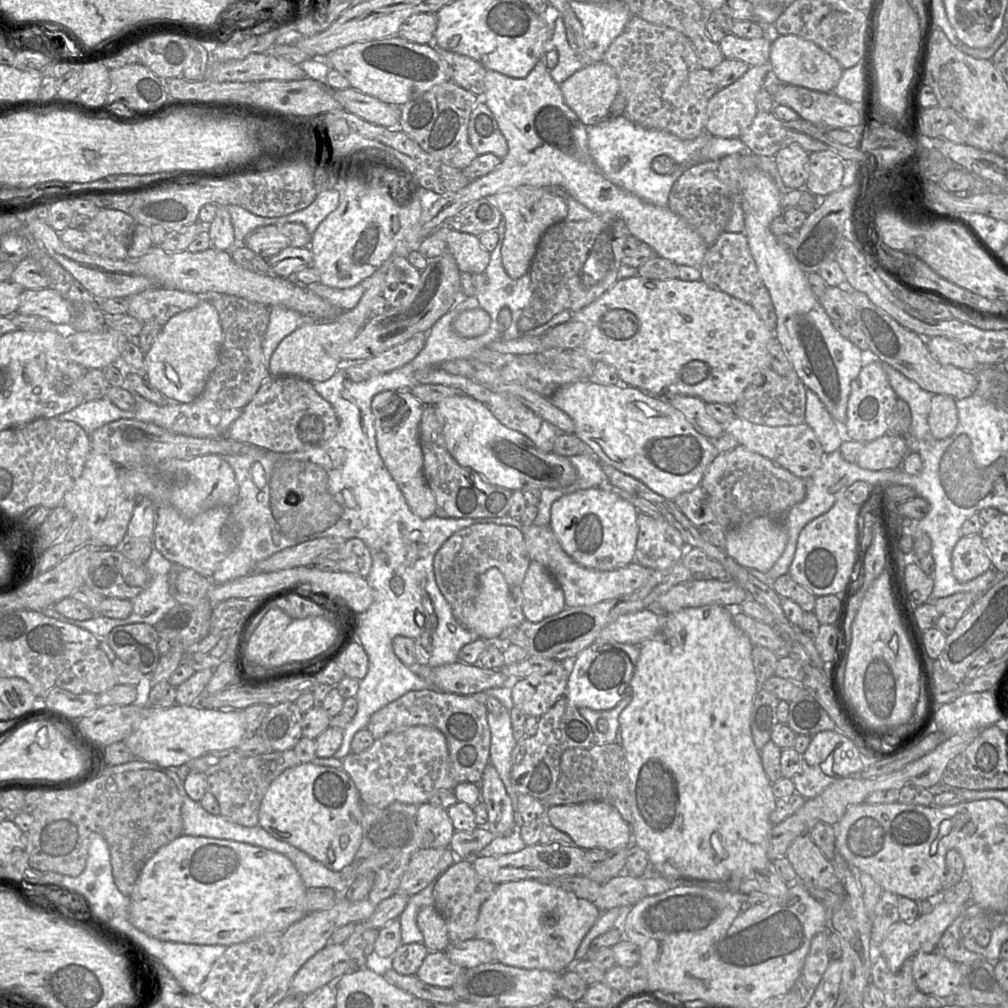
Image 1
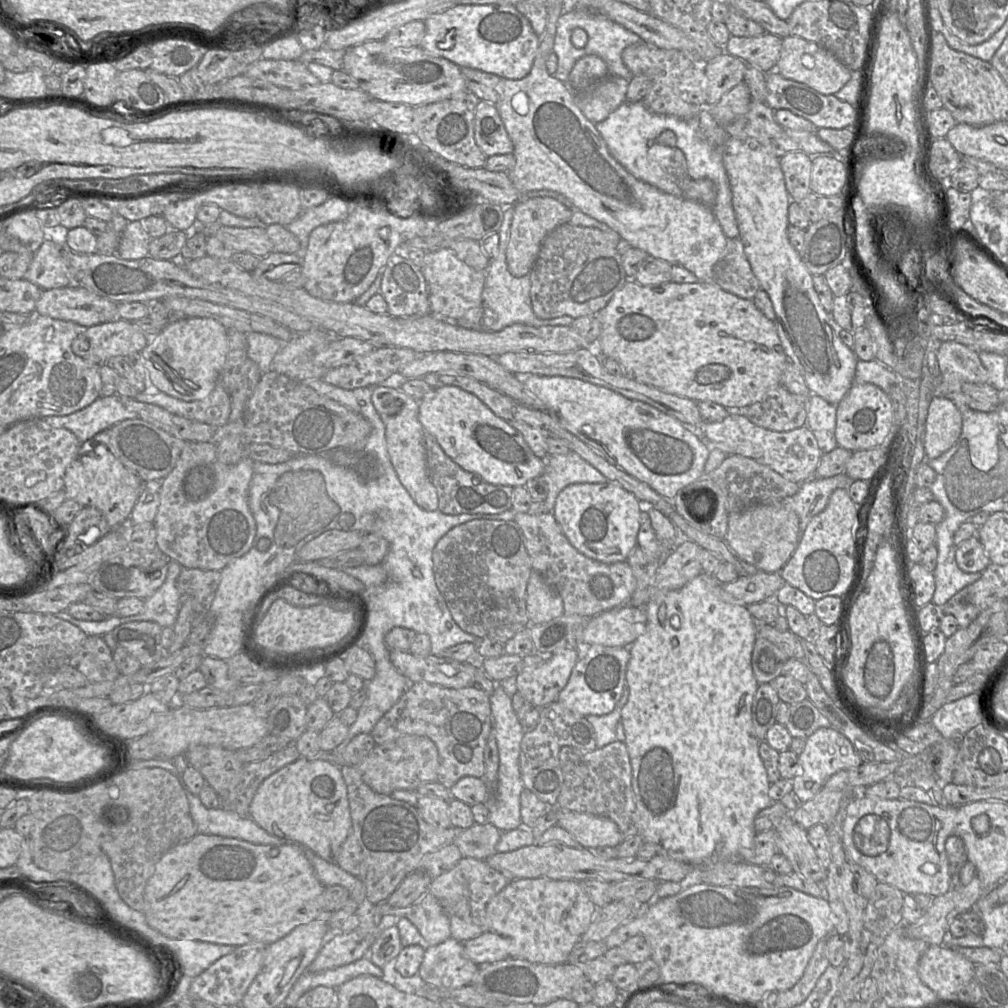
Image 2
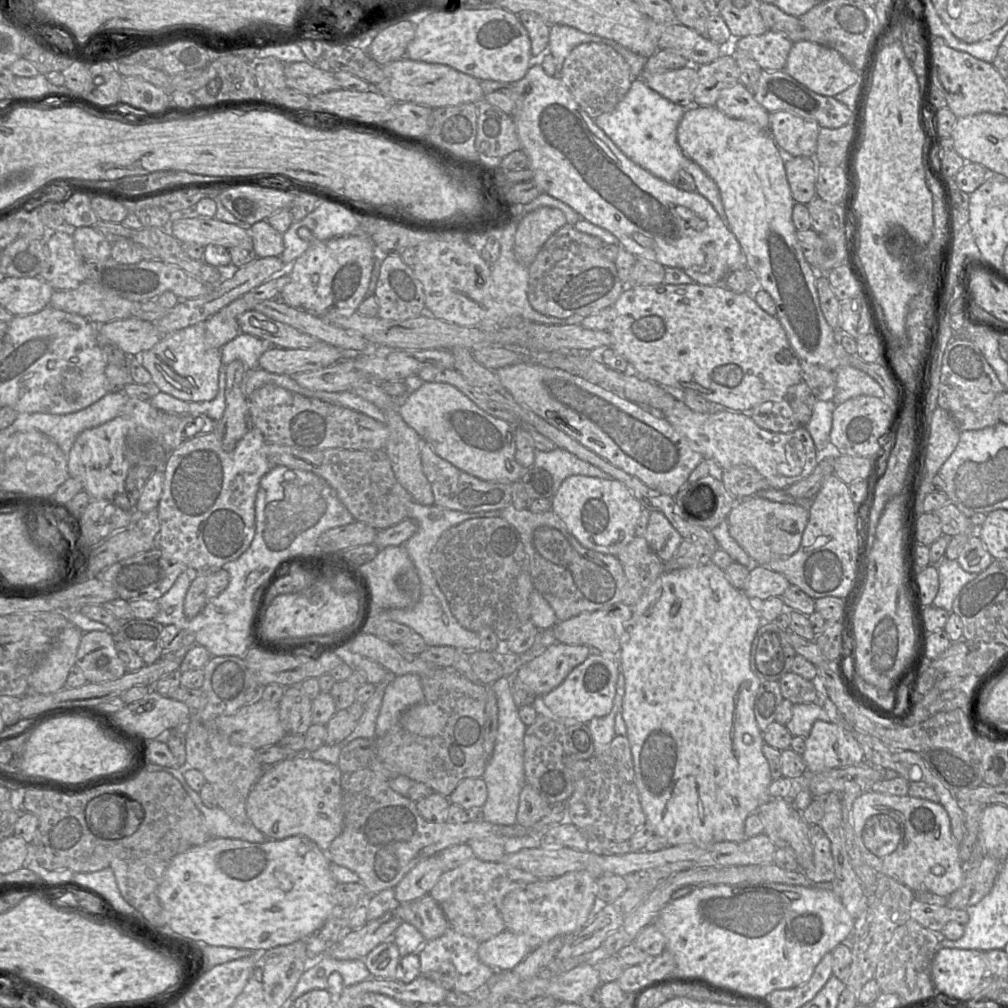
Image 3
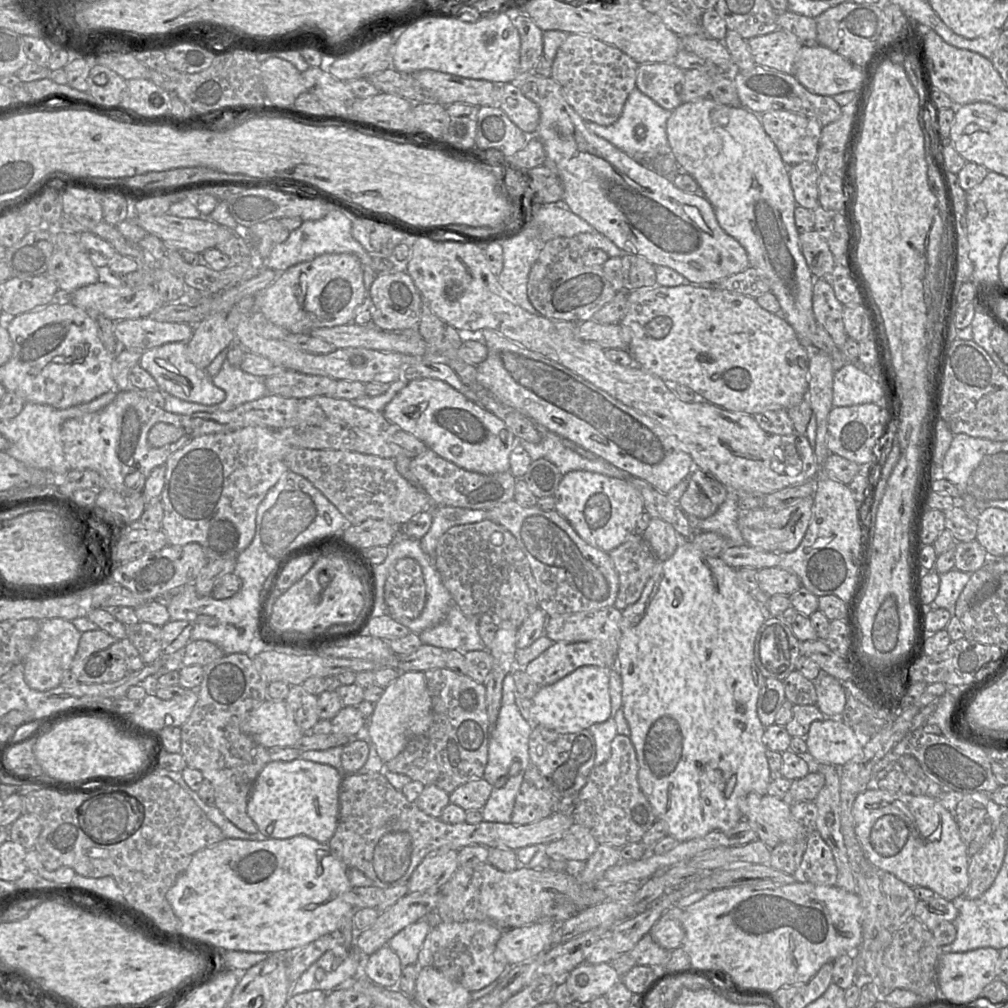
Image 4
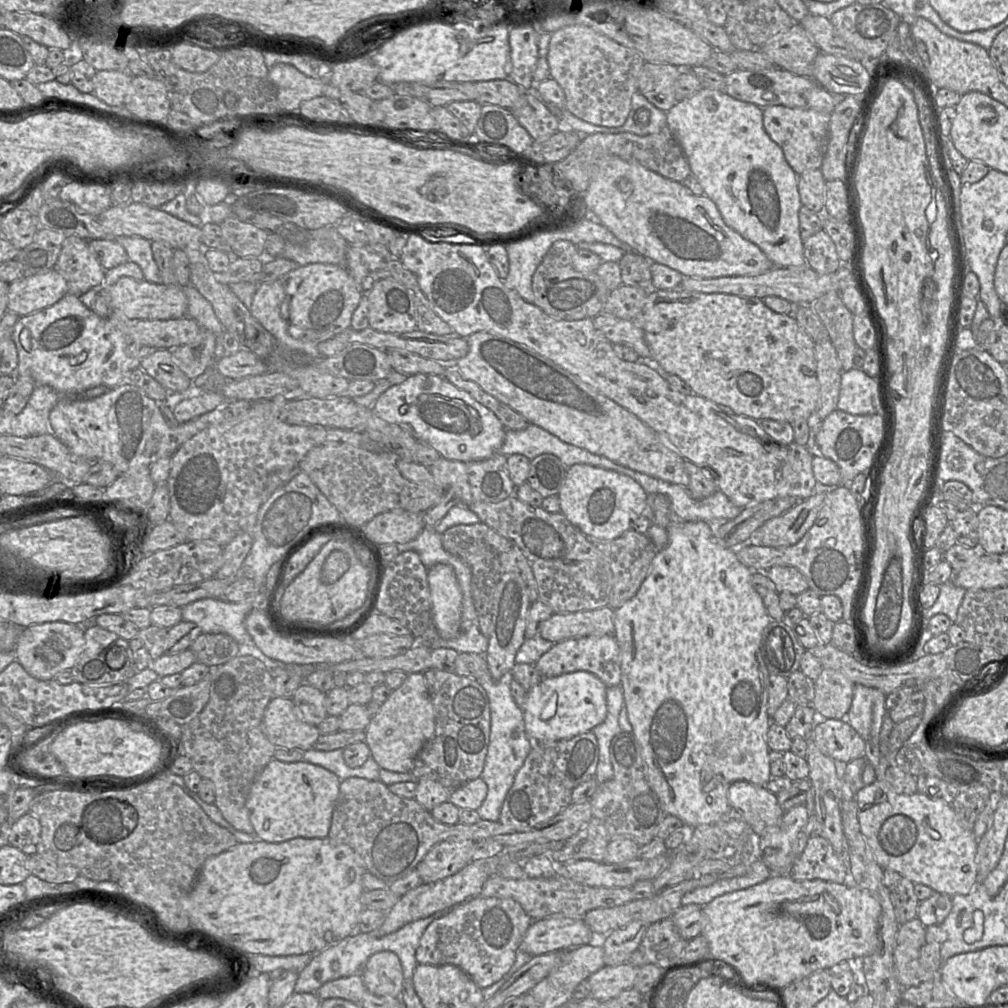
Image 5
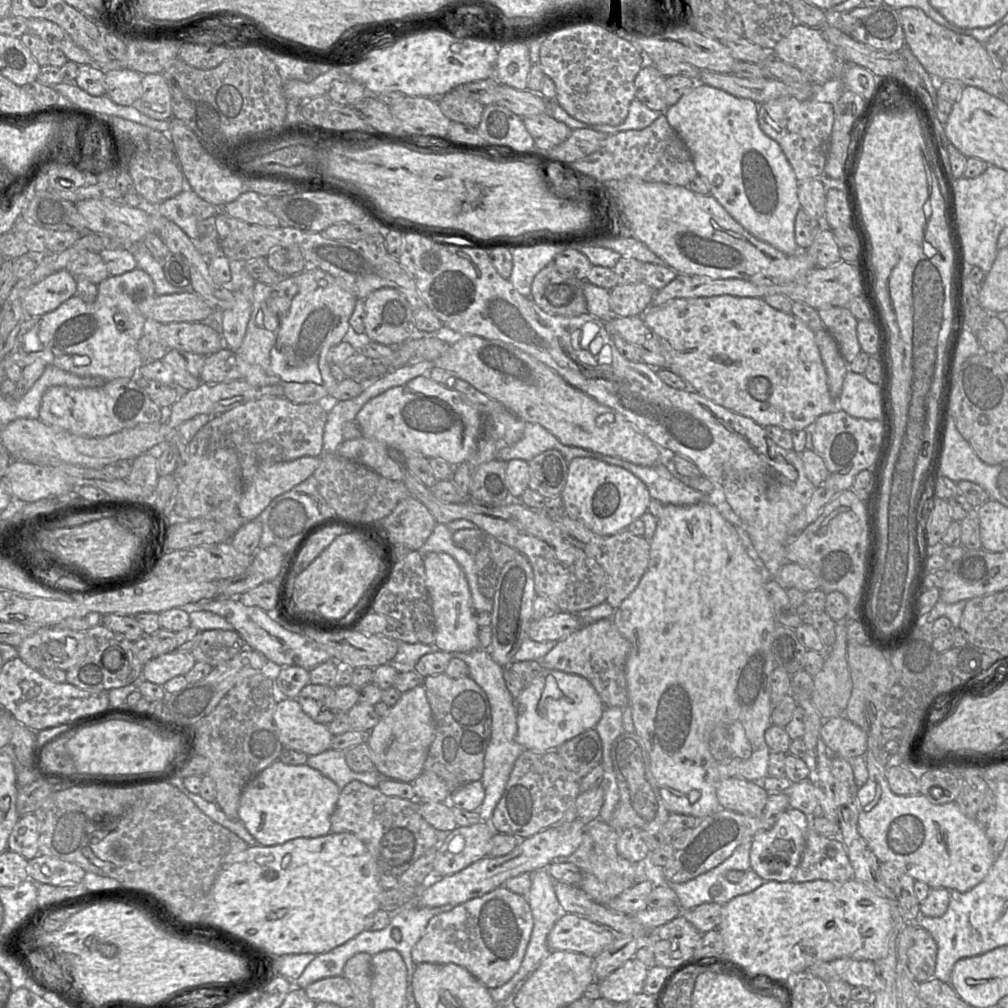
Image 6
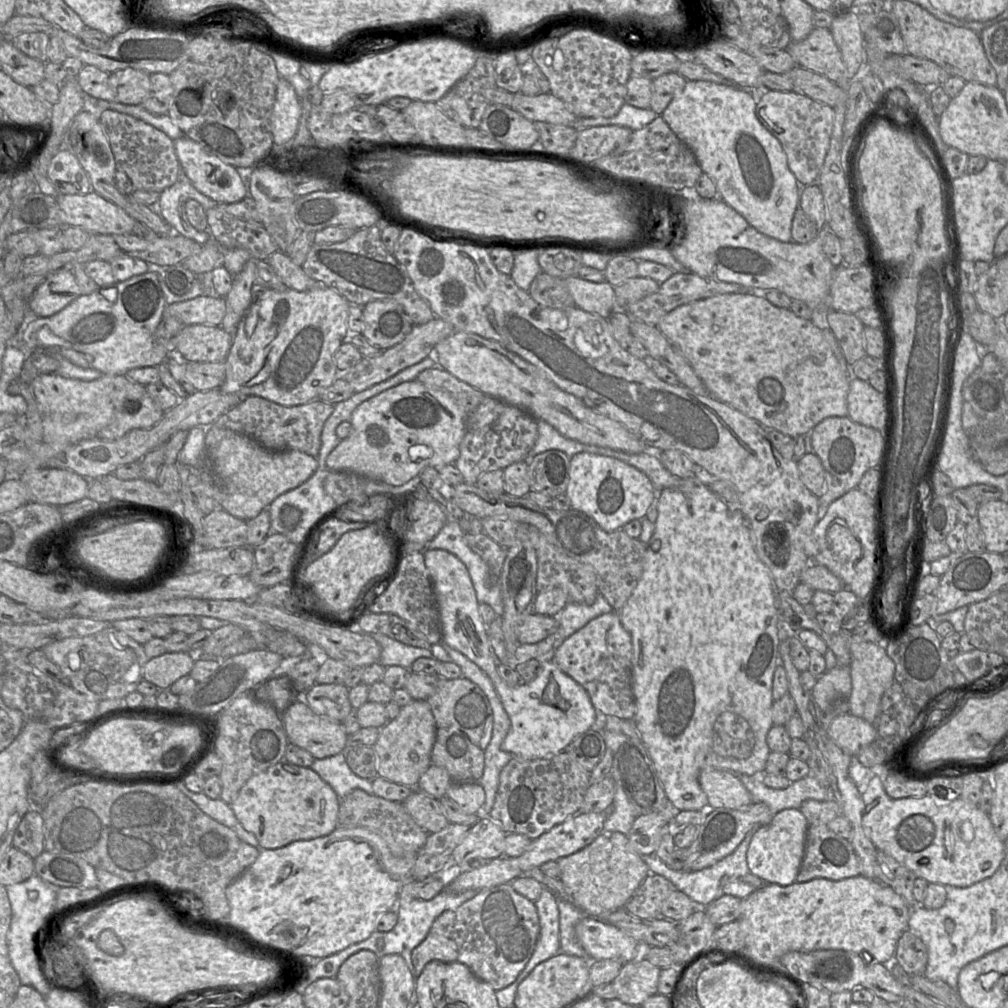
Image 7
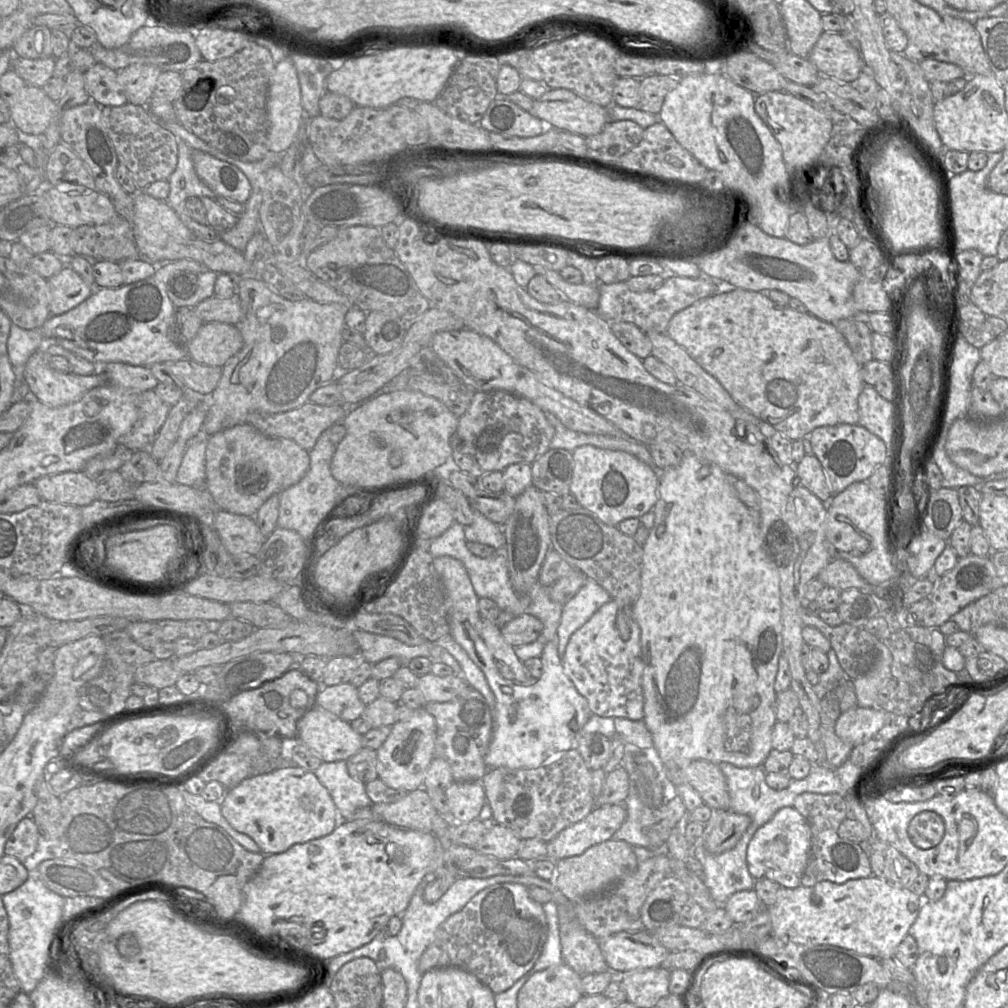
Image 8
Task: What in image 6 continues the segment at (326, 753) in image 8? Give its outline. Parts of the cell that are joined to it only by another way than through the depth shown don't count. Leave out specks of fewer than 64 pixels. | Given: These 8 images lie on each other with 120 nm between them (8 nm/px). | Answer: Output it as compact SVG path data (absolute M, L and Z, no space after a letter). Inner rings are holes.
M279 698L273 719L283 748L297 750L307 756L318 755L331 748L333 735L328 725L314 721L303 711L297 699Z

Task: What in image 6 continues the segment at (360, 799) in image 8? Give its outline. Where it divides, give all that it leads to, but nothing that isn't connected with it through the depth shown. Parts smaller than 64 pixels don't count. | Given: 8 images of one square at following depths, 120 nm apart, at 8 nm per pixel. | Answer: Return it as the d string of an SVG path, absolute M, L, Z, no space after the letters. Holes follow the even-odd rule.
M328 749L318 755L308 756L306 765L331 779L340 790L351 781L359 781L374 788L379 784L378 772L375 769L365 773L352 771L346 763L344 751Z

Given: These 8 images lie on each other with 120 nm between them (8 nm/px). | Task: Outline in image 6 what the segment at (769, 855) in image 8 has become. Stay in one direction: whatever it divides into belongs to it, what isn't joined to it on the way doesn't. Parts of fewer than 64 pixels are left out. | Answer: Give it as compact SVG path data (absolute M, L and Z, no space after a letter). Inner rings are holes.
M788 808L779 816L776 823L770 829L756 833L753 836L752 847L750 850L750 869L766 881L790 881L796 868L800 864L806 846L809 818L812 817L807 817L798 809Z

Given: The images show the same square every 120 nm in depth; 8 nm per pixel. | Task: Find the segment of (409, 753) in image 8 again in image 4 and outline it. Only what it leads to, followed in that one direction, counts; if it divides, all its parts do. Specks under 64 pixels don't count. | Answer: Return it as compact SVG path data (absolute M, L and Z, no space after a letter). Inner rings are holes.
M421 671L402 672L384 689L374 711L367 720L369 740L383 761L387 763L398 756L408 742L425 734L432 723L432 700L426 684L425 673Z

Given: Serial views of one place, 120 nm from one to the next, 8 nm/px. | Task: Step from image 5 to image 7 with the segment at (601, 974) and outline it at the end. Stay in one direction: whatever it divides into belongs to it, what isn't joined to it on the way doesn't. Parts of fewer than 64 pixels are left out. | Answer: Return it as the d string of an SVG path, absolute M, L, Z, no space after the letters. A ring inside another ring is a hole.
M643 956L624 963L612 981L617 998L628 1005L642 1006L646 999L658 993L660 971Z

